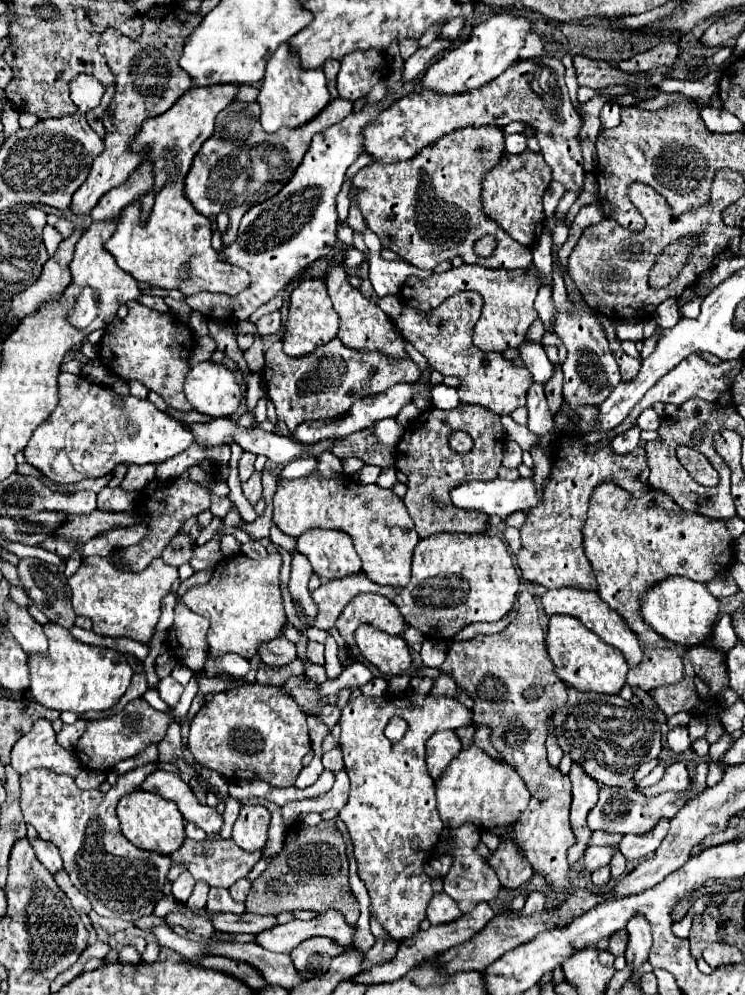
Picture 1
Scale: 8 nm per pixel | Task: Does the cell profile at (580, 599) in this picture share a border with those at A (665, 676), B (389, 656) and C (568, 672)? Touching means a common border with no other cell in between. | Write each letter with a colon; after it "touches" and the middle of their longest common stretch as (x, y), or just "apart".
A: touches (640, 661)
B: apart
C: touches (595, 635)

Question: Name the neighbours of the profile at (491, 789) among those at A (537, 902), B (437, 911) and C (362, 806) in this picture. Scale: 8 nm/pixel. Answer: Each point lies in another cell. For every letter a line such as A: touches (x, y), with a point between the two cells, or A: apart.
A: apart
B: apart
C: touches (436, 806)

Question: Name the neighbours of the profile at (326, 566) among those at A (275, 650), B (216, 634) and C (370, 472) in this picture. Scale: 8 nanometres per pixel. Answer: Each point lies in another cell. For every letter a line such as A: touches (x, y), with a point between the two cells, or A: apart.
A: apart
B: apart
C: apart

